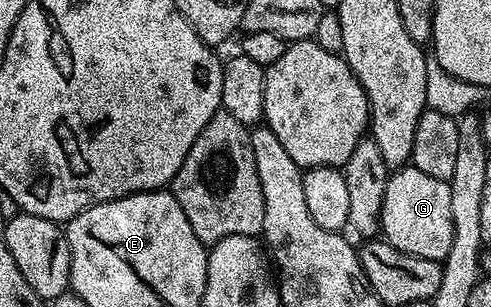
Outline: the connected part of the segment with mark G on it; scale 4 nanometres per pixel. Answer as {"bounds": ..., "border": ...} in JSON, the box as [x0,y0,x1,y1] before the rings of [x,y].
{"bounds":[379,165,453,263],"border":[[[413,165],[398,167],[385,184],[379,228],[393,248],[409,256],[442,263],[453,244],[453,212],[449,208],[450,182],[442,182]]]}

